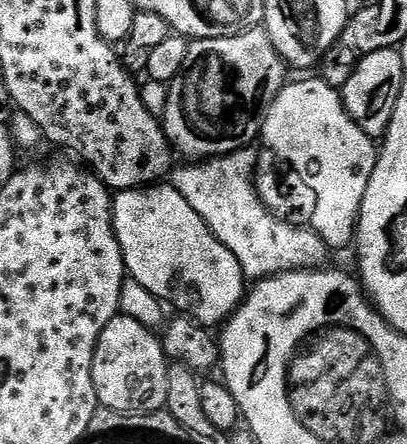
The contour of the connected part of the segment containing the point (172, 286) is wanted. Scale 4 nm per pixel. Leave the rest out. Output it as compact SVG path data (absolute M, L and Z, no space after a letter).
M161 182L156 186L127 188L118 191L113 196L113 229L117 235L121 253L125 259L126 273L135 282L139 282L139 286L147 286L147 290L151 290L151 294L155 294L158 300L164 302L166 305L174 304L177 307L176 311L178 313L188 316L190 320L196 320L198 324L206 326L217 324L216 326L221 326L241 307L247 295L247 281L245 275L241 273L241 267L235 258L235 254L231 254L231 250L227 250L227 246L223 246L223 242L219 242L219 238L215 238L215 234L211 234L211 230L205 225L203 218L199 218L199 214L195 214L195 210L191 210L191 202L187 202L187 198L183 198L183 194L179 194L177 188L170 186L168 183Z

